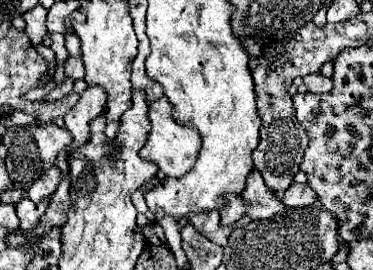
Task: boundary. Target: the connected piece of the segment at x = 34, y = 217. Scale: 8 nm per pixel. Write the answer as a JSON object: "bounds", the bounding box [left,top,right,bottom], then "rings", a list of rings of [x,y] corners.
{"bounds":[16,198,48,232],"rings":[[[22,198],[16,204],[16,214],[20,218],[20,230],[26,232],[32,224],[36,224],[40,220],[40,216],[46,212],[46,206],[48,206],[48,200],[32,202],[30,198]]]}

